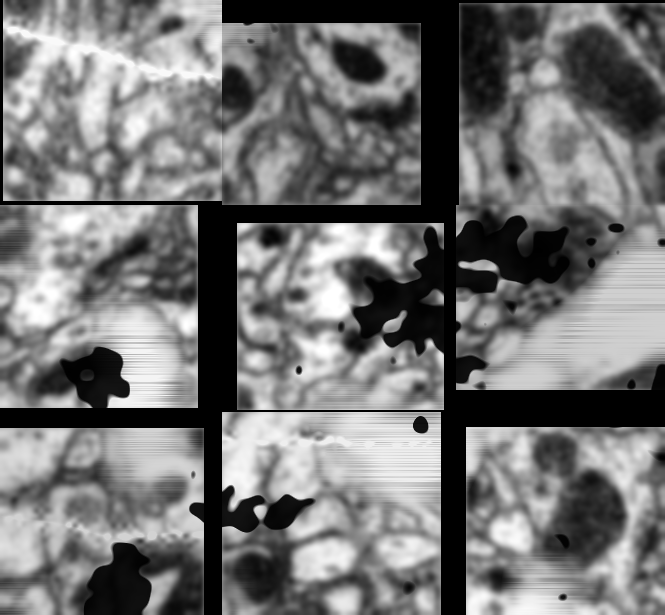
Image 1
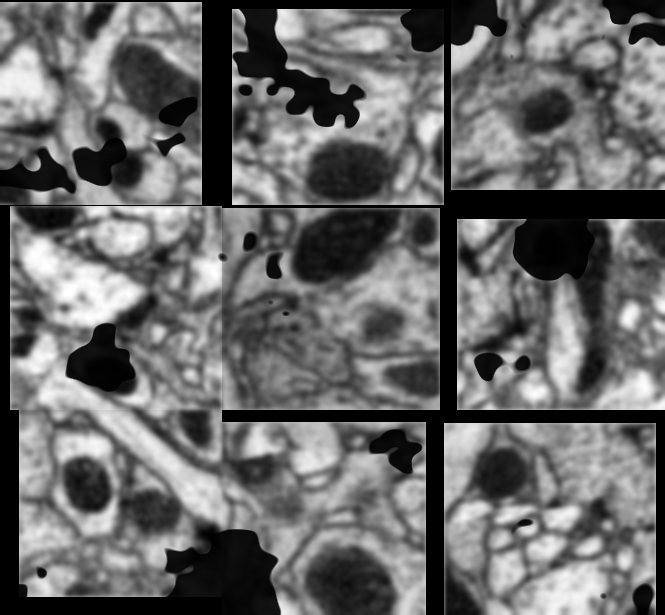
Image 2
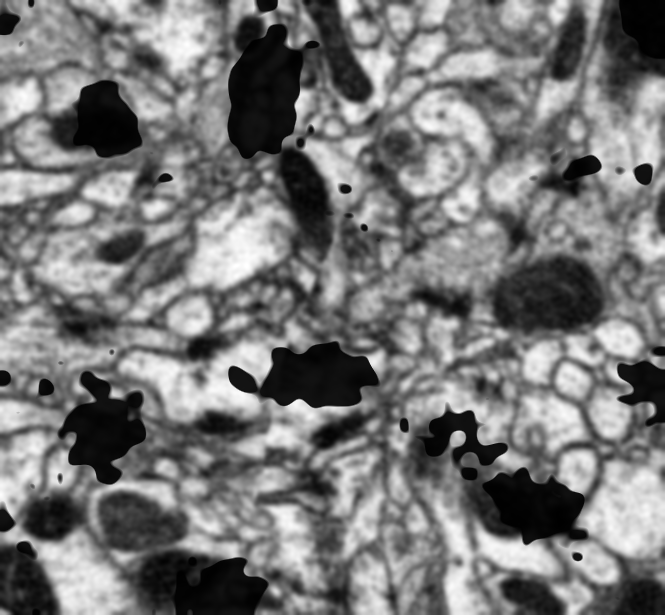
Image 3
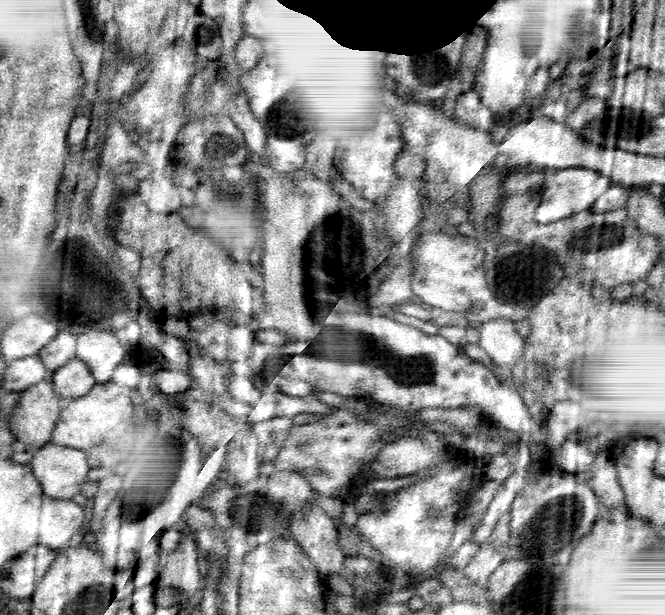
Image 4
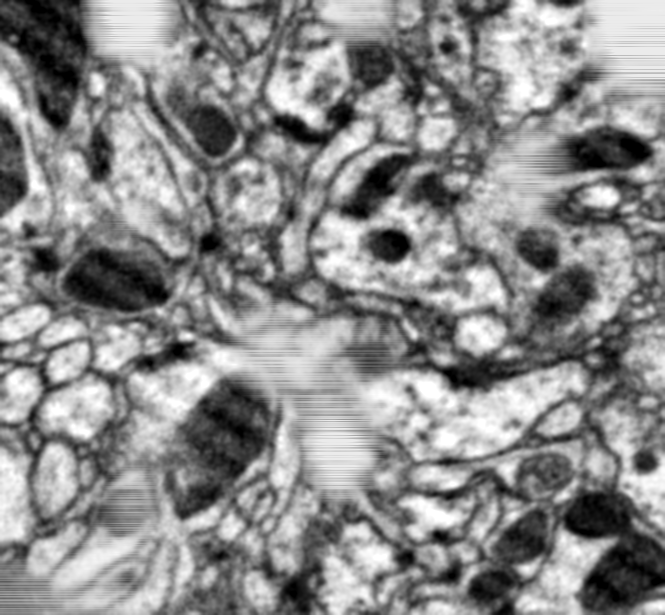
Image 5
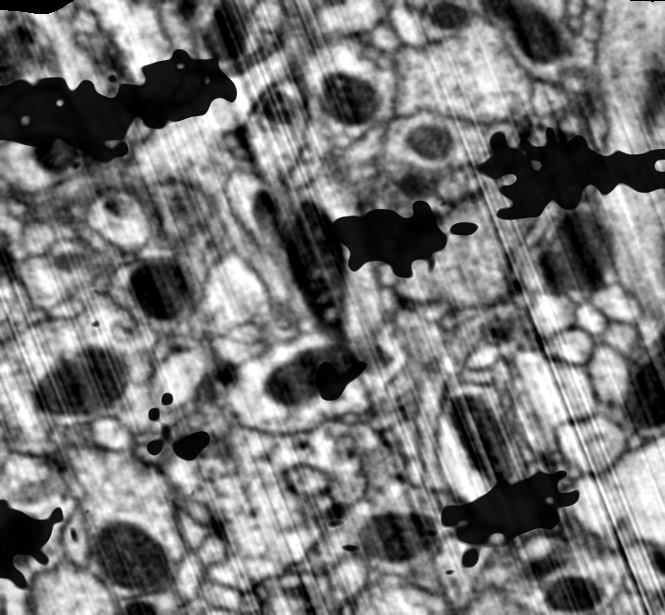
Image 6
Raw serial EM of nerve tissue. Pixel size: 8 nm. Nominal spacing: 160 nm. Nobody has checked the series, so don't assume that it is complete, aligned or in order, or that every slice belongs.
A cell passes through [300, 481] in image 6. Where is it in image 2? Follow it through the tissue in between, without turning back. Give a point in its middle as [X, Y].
[597, 55]

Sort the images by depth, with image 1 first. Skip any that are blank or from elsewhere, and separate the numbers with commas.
1, 5, 3, 4, 6, 2

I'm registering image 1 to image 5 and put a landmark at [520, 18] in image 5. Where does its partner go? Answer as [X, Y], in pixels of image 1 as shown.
[39, 234]

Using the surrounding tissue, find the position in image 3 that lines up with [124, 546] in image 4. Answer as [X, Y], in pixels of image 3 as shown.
[505, 547]

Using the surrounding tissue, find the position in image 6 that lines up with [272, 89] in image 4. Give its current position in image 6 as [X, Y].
[368, 72]

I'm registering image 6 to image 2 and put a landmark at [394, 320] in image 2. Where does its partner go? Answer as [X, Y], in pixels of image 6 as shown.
[477, 91]

